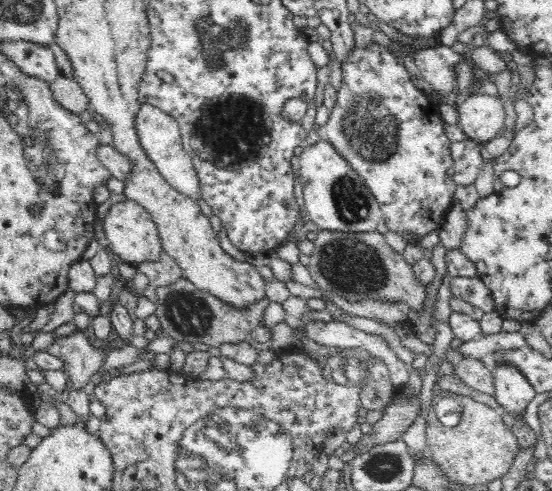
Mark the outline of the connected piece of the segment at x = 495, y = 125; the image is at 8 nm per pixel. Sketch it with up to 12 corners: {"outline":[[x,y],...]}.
{"outline":[[472,92],[457,127],[485,145],[504,131],[501,97]]}

